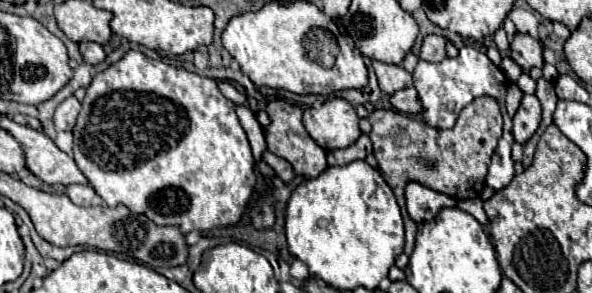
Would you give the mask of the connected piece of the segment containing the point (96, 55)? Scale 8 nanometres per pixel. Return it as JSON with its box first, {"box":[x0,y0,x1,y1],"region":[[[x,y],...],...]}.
{"box":[80,41,106,65],"region":[[[90,41],[80,43],[80,53],[82,53],[84,61],[90,63],[90,65],[98,65],[98,63],[102,63],[104,57],[106,57],[102,45],[98,45],[98,43],[90,43]]]}

